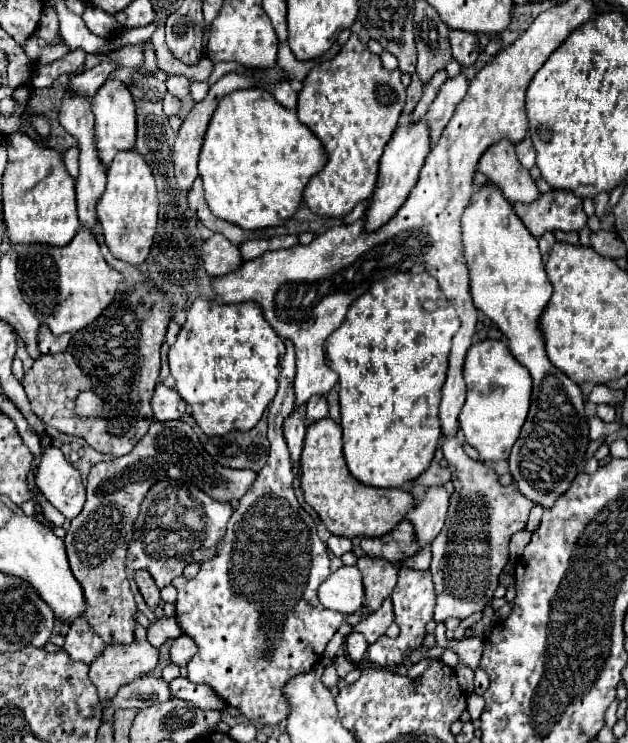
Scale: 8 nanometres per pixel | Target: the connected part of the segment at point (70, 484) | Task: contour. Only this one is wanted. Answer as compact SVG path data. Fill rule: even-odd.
M42 448L40 462L36 466L36 484L52 506L68 520L80 514L86 500L86 490L82 486L80 472L66 460L60 448Z

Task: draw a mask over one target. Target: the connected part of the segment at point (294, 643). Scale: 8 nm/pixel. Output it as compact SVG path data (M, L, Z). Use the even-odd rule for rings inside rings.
M286 340L286 354L280 364L280 388L274 396L268 412L268 440L270 456L266 466L258 472L254 486L240 500L238 510L232 514L226 530L226 538L218 550L218 556L200 564L196 578L176 578L172 586L178 590L176 620L186 636L190 636L198 652L188 662L188 680L196 684L212 686L222 700L238 708L248 720L262 720L266 724L278 724L286 718L288 706L282 700L282 686L296 674L310 670L322 660L324 648L344 622L340 612L328 610L318 602L318 586L330 576L330 558L326 544L318 536L314 518L300 506L294 494L294 474L290 470L290 452L282 434L284 420L294 410L294 344Z

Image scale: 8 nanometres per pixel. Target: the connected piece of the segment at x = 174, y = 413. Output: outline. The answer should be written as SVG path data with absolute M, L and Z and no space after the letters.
M158 384L152 396L152 410L156 420L178 420L186 412L186 402L176 394L176 390Z

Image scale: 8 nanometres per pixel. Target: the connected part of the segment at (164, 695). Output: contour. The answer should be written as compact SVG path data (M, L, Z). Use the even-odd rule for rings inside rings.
M142 676L136 678L134 682L130 682L130 686L122 686L122 690L116 694L114 698L114 706L110 710L106 710L106 718L110 718L114 714L114 710L118 708L148 708L154 702L166 702L172 698L170 686L166 680L162 678L154 678L154 676Z

